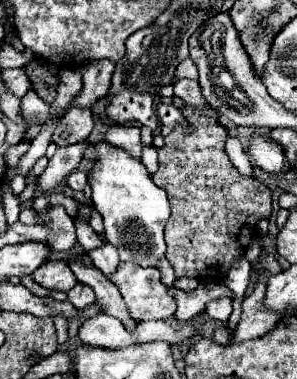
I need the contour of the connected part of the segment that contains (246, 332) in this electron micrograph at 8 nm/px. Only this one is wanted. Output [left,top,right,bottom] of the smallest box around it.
[230,268,280,344]

